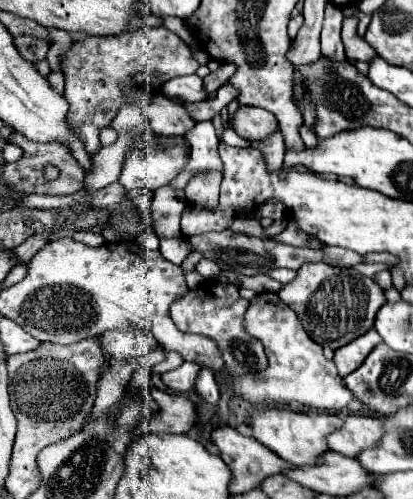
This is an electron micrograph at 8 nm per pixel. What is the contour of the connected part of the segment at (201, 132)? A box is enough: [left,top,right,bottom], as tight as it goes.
[185,121,223,171]

